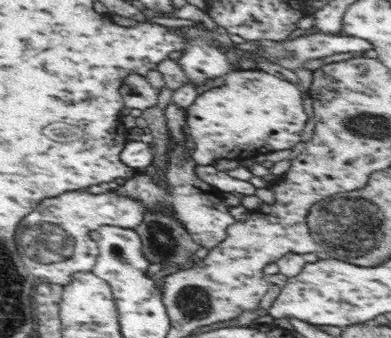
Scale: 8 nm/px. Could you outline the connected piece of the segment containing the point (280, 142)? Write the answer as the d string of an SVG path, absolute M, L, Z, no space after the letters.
M237 69L224 76L222 86L211 88L195 98L186 112L189 133L195 143L194 154L191 156L197 165L212 166L219 159L231 159L238 162L253 159L271 151L292 149L302 141L303 130L308 115L303 109L303 92L297 83L277 78L265 71L255 69Z

